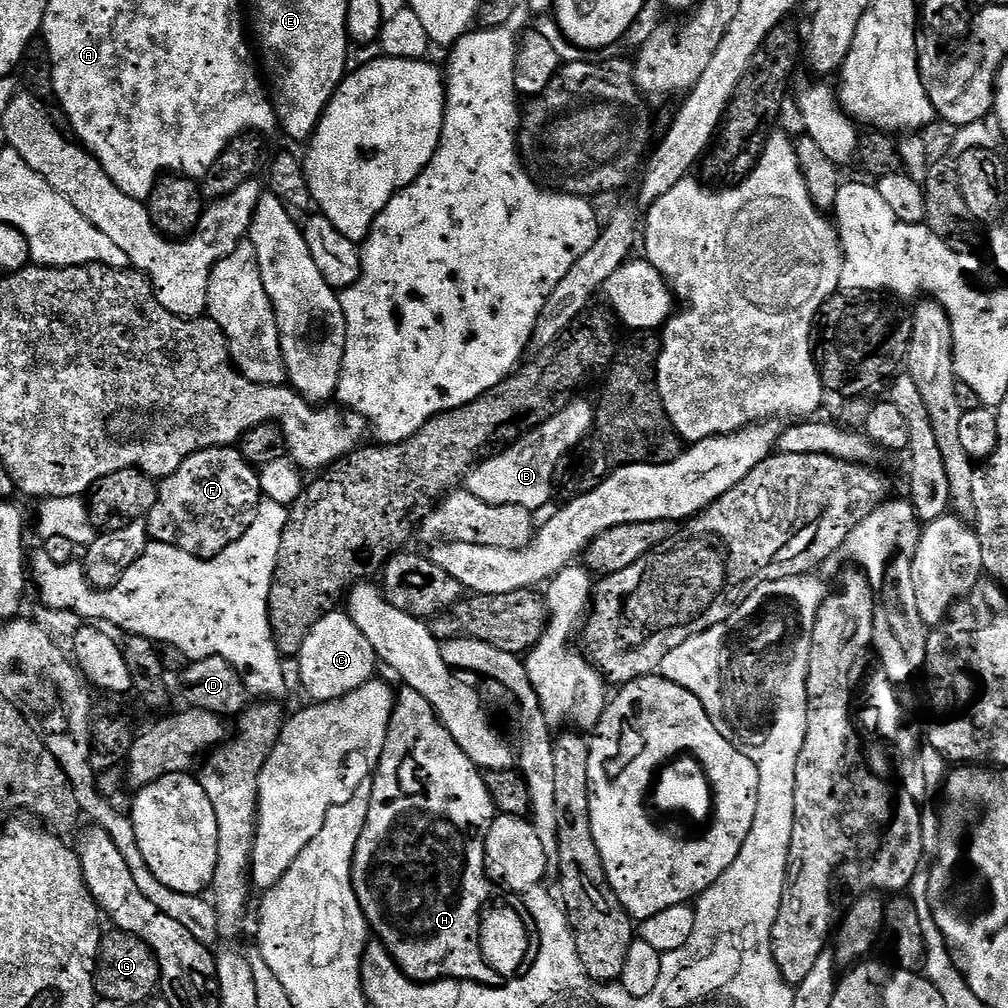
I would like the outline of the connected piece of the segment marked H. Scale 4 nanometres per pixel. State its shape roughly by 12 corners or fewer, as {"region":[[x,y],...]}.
{"region":[[404,686],[354,894],[412,980],[540,949],[488,881],[481,769]]}

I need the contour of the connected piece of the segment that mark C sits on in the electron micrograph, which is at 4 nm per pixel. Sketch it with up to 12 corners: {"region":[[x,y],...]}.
{"region":[[344,610],[314,622],[298,659],[312,702],[377,675],[374,646]]}

